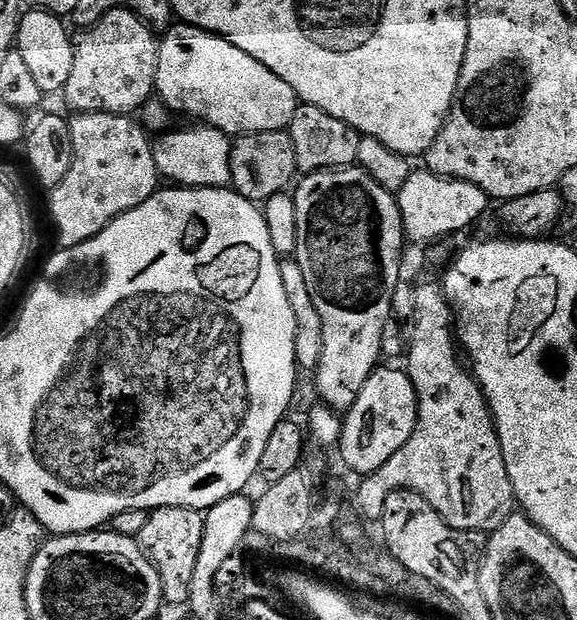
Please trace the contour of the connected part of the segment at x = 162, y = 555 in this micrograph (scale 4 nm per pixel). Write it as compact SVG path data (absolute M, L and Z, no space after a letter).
M157 507L150 512L148 525L140 536L142 550L150 558L162 582L162 598L167 604L189 604L192 573L196 573L196 557L204 539L205 514L191 507Z

